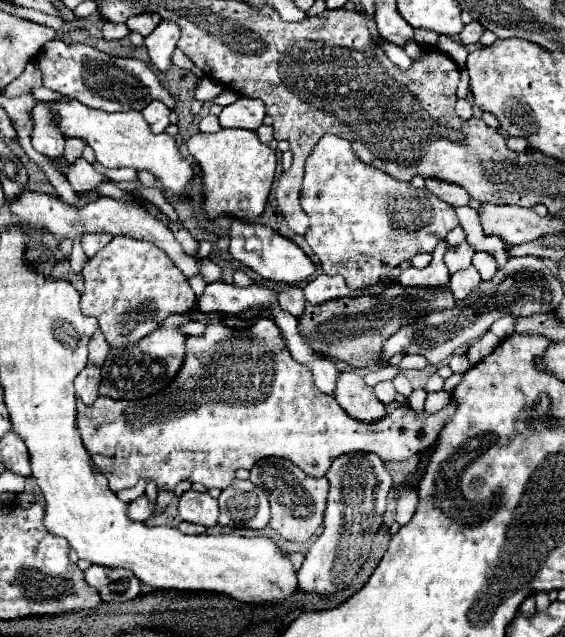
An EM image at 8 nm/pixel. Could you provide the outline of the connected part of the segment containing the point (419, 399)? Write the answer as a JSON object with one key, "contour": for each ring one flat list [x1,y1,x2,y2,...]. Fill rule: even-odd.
{"contour":[[414,390,414,392,408,396,408,406,410,406,414,412,422,412,422,410,424,410,424,400,426,400,426,392,424,392,424,390]]}

